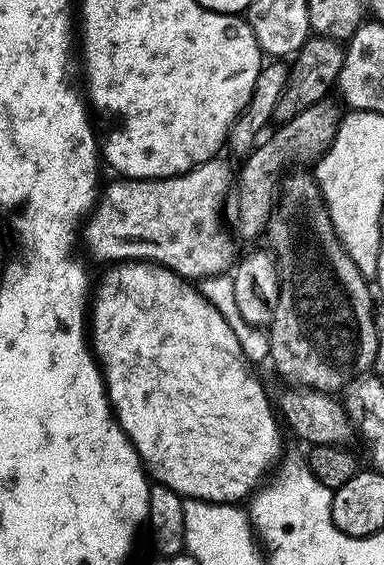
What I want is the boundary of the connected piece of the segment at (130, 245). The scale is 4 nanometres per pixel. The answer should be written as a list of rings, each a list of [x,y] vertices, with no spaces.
[[[216,156],[211,161],[206,162],[201,168],[201,174],[207,177],[207,182],[195,182],[195,174],[188,172],[185,174],[177,174],[174,178],[123,178],[115,180],[119,182],[111,182],[98,195],[97,201],[93,209],[86,215],[85,225],[81,230],[81,238],[87,241],[87,250],[99,262],[107,262],[106,264],[119,264],[124,260],[142,260],[145,262],[154,262],[160,266],[166,266],[168,270],[172,270],[180,278],[188,280],[196,280],[195,278],[211,278],[214,274],[223,274],[232,269],[237,262],[237,253],[235,254],[235,242],[231,239],[229,231],[223,227],[223,205],[227,202],[227,193],[233,190],[233,174],[231,178],[231,166],[227,162],[222,162],[222,157]]]

